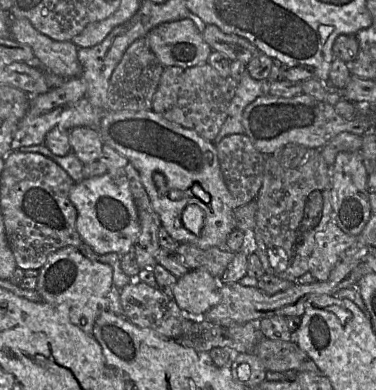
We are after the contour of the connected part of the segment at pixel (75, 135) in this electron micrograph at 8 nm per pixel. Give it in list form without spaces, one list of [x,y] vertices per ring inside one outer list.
[[[75,127],[68,132],[72,153],[85,165],[99,161],[104,145],[99,132],[89,127]]]

